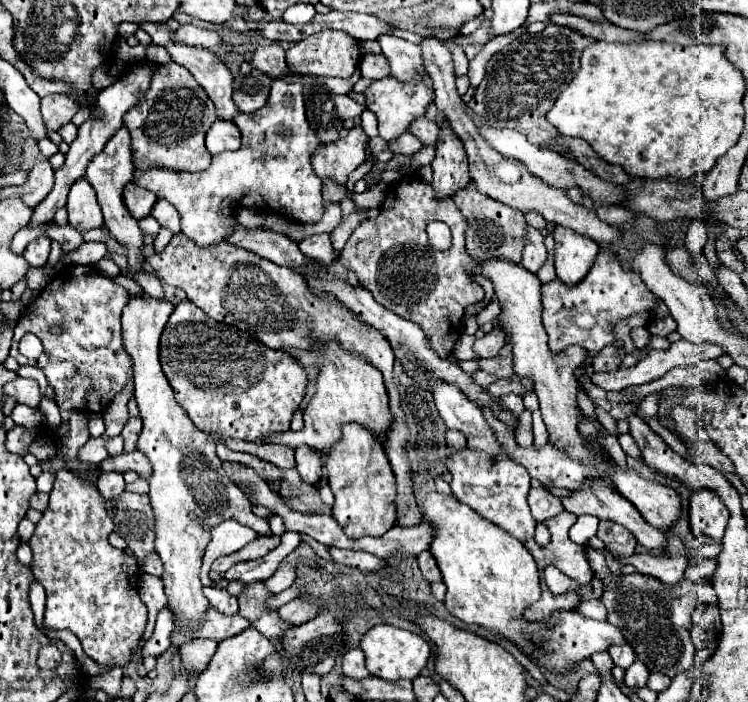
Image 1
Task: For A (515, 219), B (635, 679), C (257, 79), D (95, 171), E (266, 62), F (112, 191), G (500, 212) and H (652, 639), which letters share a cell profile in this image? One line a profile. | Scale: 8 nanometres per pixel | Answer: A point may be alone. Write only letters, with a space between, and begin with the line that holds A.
A G
B
C
D F
E
H

